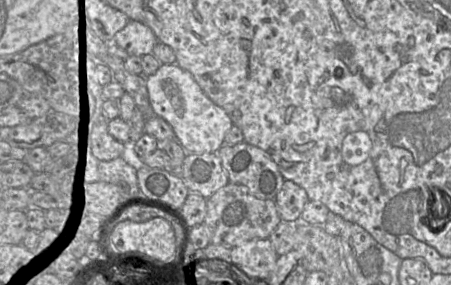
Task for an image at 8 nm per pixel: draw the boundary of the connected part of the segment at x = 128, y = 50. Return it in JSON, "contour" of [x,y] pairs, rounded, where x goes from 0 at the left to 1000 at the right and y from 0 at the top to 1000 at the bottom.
{"contour":[[[288,70],[282,88],[255,126],[255,151],[279,193],[315,200],[337,189],[341,165],[353,151],[339,105],[326,88]]]}

